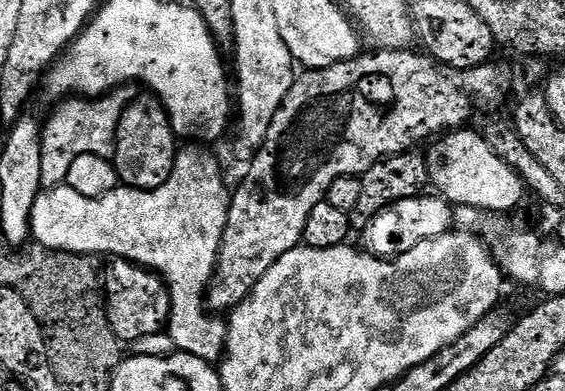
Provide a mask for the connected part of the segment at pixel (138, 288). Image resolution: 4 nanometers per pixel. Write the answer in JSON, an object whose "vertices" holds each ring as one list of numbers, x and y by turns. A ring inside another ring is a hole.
{"vertices":[[114,259,104,269,104,292,108,323,118,340,133,343,144,335,156,335,167,328,170,319,170,292,157,273,134,265,131,261]]}

